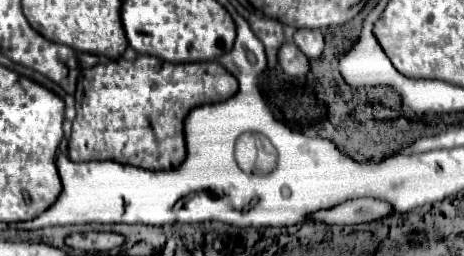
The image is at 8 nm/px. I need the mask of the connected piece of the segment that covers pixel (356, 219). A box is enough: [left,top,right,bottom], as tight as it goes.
[313,199,389,225]

